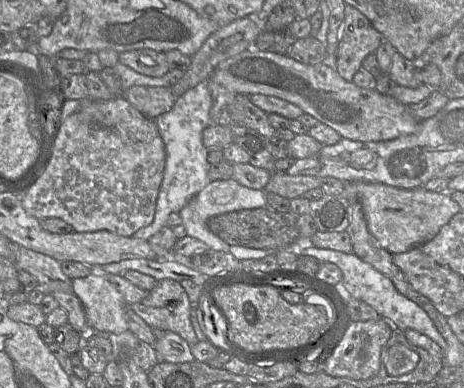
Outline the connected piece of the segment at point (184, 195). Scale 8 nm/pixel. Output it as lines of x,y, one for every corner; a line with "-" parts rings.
201,82
180,96
172,109
155,119
165,146
165,168
159,189
155,216
151,224
136,231
132,236
148,240
165,226
172,212
179,212
190,199
195,197
209,182
207,148
202,142
203,130
212,122
210,108
212,98
207,82

